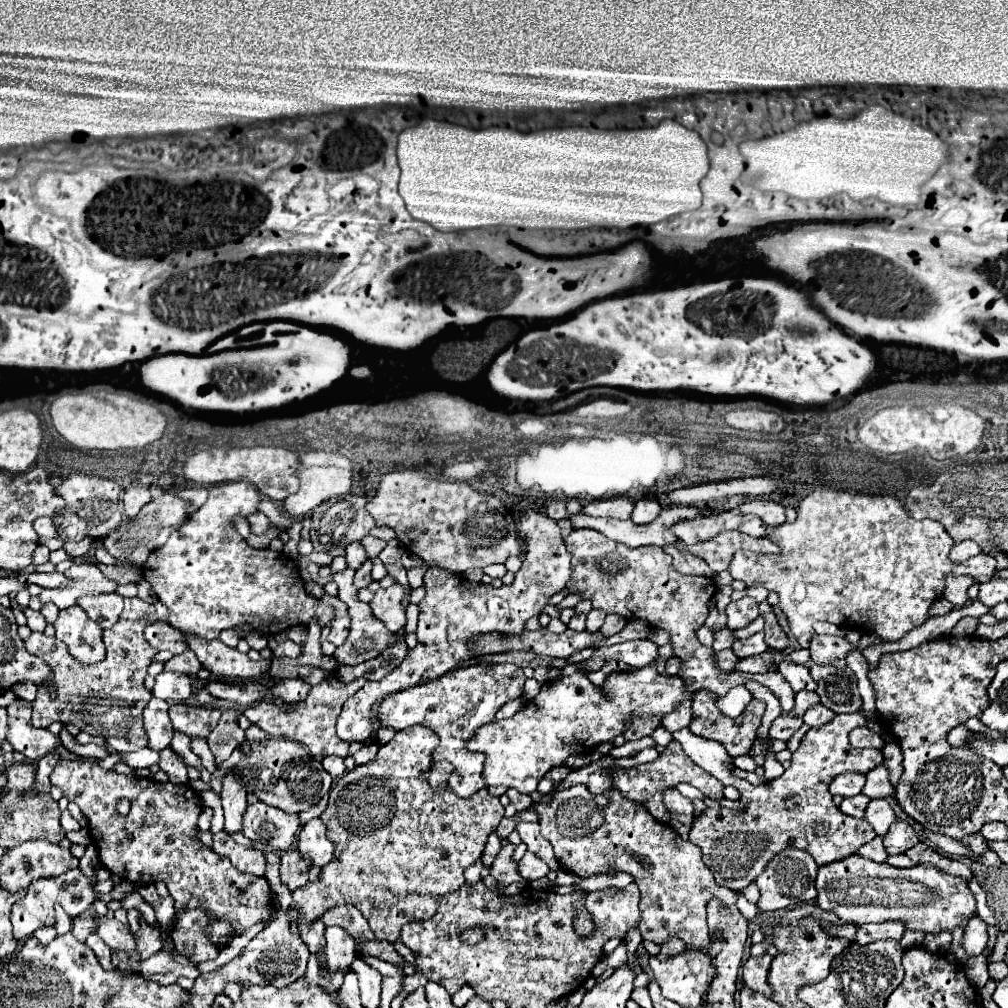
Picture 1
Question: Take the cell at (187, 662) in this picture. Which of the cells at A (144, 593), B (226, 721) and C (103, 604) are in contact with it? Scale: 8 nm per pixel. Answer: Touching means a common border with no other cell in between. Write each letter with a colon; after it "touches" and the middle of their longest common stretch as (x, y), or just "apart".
A: apart
B: apart
C: apart

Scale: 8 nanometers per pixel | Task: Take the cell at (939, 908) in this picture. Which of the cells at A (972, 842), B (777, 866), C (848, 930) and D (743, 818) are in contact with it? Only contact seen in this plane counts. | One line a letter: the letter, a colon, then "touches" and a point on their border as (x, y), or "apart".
A: apart
B: touches (814, 882)
C: touches (851, 922)
D: touches (837, 860)

